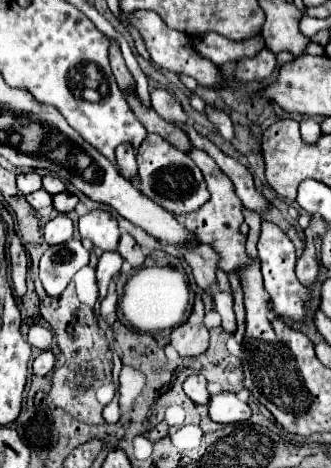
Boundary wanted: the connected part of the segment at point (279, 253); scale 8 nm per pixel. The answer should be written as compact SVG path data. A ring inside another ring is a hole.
M263 220L261 238L259 238L257 250L259 250L259 260L261 260L263 284L265 284L265 290L269 290L273 310L275 310L279 316L291 316L291 318L295 318L295 320L303 320L303 318L309 314L309 310L307 310L309 292L307 292L307 288L297 280L295 270L293 270L293 268L295 268L295 262L297 262L293 242L287 238L287 234L285 234L279 226L275 226L275 224L269 222L269 220Z

